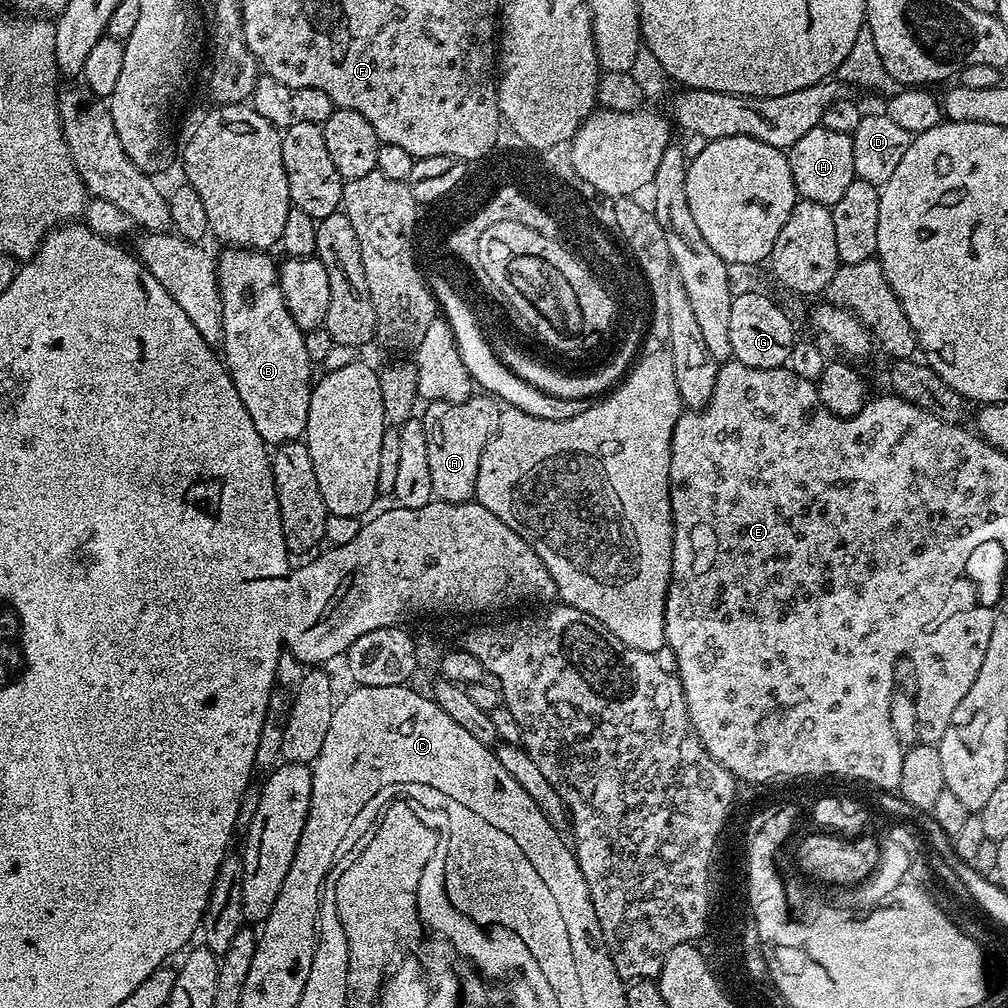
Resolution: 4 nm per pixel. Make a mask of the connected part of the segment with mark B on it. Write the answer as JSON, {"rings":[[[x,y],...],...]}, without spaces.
{"rings":[[[228,246],[216,260],[216,281],[220,287],[222,302],[222,359],[250,422],[254,422],[265,444],[275,446],[301,439],[310,414],[310,398],[314,387],[312,368],[314,361],[306,354],[305,332],[290,318],[282,290],[278,283],[278,264],[272,261],[267,251]]]}

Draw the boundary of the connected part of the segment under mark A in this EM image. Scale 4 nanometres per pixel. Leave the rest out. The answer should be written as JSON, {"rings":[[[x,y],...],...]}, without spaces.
{"rings":[[[473,394],[466,398],[466,402],[434,402],[425,409],[422,419],[426,430],[432,495],[447,504],[469,503],[476,495],[482,454],[498,430],[501,405],[491,395]]]}

